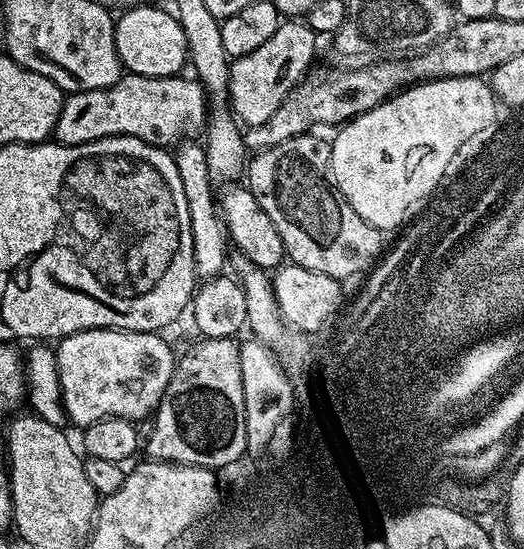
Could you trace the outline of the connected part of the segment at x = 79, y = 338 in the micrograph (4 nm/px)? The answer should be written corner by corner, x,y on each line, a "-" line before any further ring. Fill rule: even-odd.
88,329
60,338
57,350
57,370
61,384
61,401
70,422
84,427
108,417
122,417
138,423
152,418
173,374
175,352
157,333
128,333
126,329

